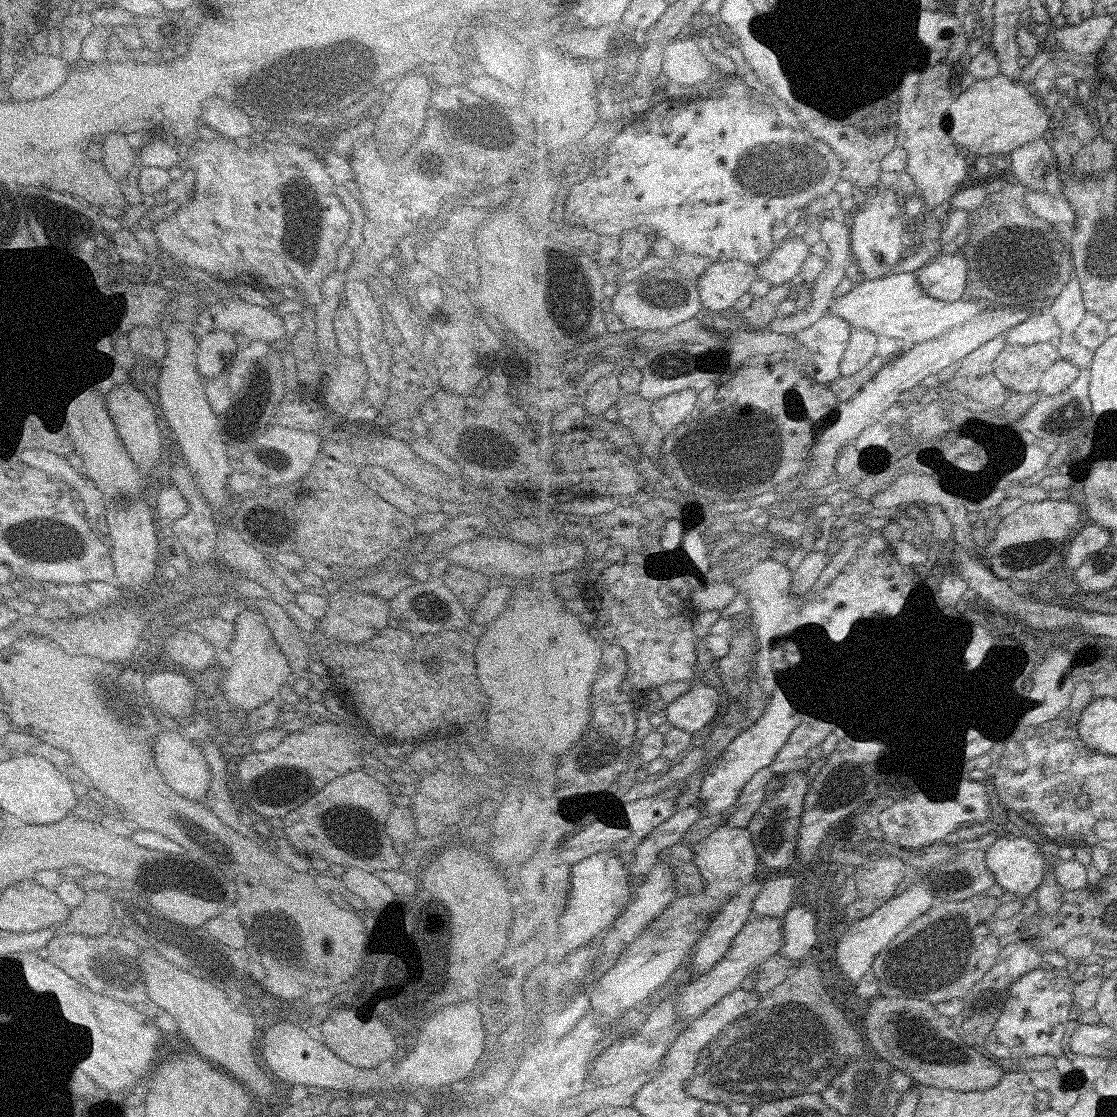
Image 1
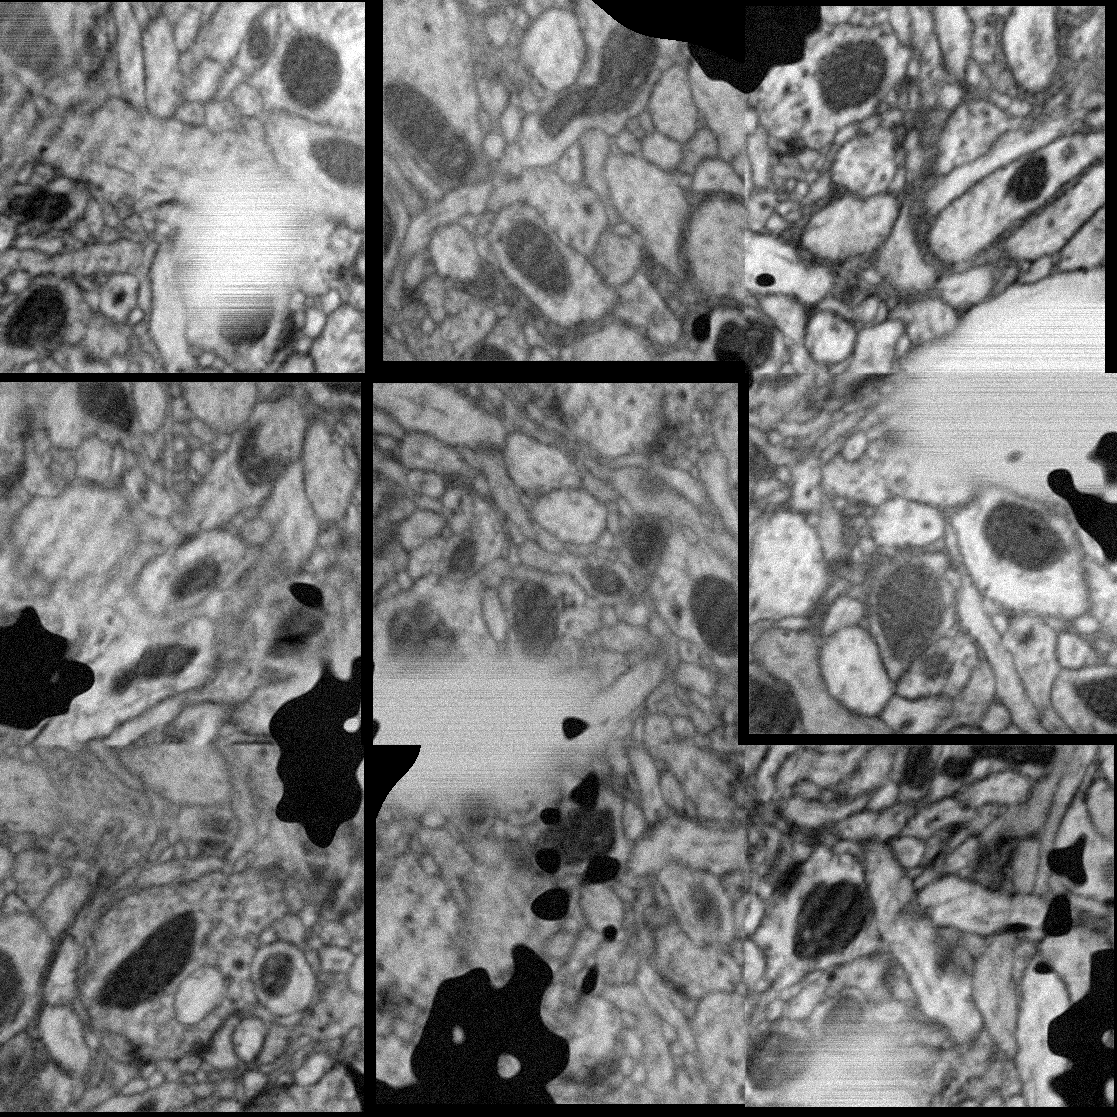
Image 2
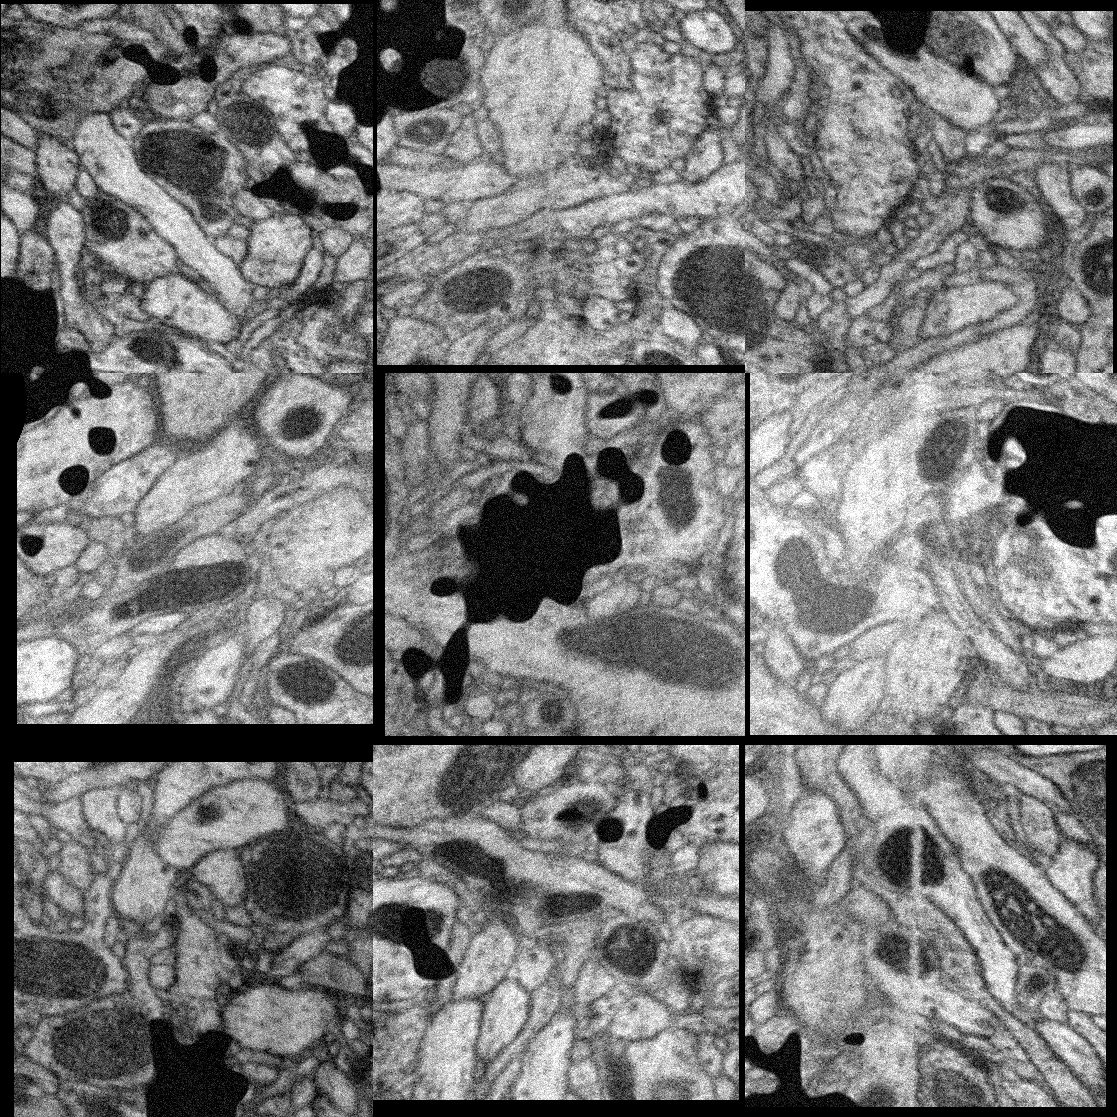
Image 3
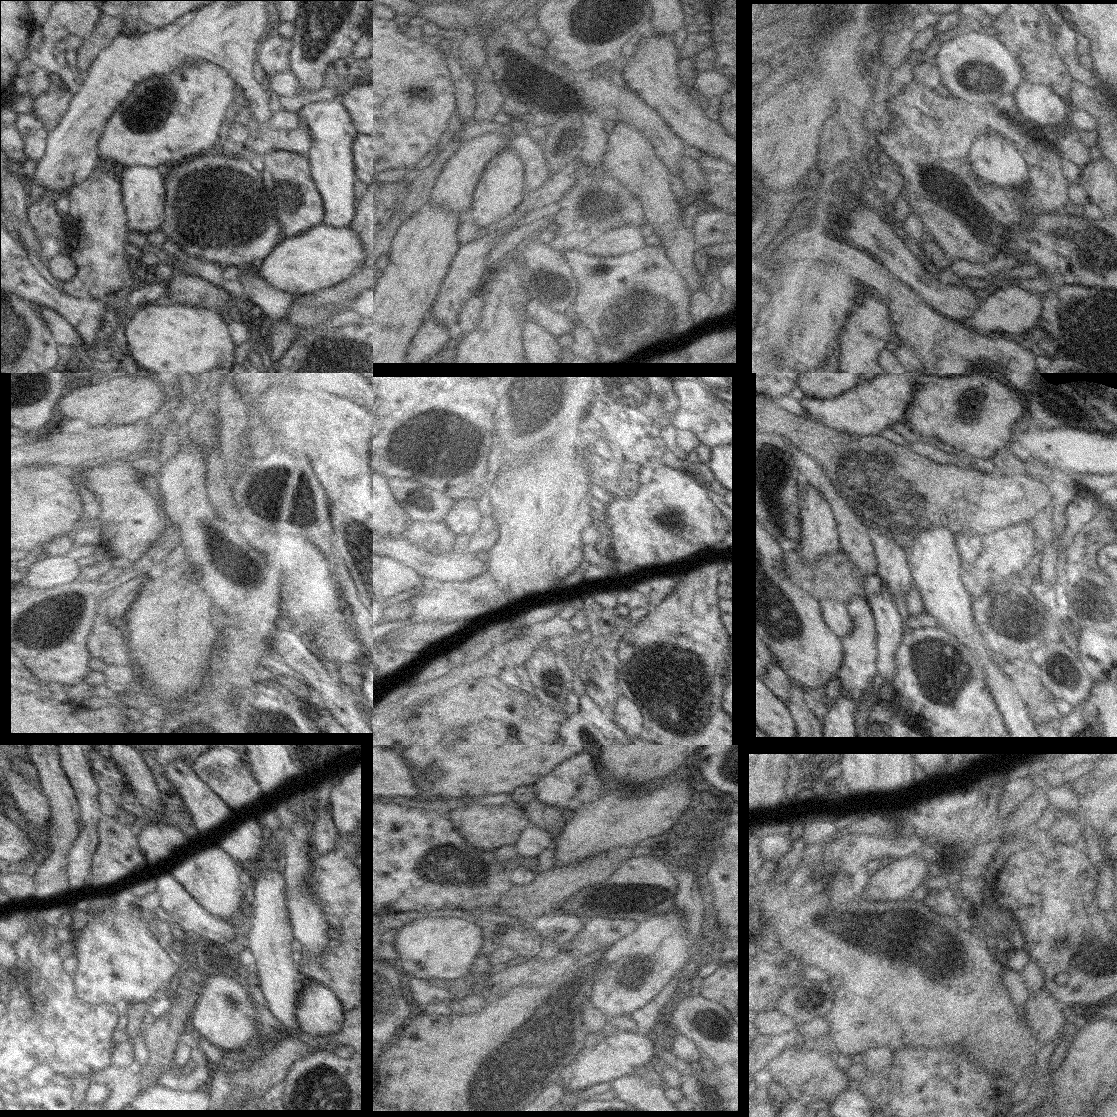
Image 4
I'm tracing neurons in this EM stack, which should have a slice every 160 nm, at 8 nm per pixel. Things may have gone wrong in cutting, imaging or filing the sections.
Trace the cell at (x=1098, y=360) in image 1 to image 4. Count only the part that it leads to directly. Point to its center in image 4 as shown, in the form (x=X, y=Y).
(x=333, y=128)

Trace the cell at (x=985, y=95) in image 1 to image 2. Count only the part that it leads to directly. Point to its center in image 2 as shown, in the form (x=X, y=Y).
(x=786, y=577)

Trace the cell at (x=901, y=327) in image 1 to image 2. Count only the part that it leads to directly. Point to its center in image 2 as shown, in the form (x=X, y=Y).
(x=1022, y=559)

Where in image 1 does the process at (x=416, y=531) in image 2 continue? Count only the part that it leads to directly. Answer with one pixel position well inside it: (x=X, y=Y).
(x=257, y=324)

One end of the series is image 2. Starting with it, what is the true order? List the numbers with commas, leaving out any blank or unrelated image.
2, 4, 3, 1

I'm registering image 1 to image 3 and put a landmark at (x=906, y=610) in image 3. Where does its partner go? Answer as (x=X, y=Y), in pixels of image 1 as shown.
(x=536, y=124)

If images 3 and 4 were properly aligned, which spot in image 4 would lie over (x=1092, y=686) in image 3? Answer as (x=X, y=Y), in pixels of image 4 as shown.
(x=981, y=345)

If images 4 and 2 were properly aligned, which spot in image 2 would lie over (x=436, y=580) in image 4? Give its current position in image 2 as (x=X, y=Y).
(x=179, y=72)

